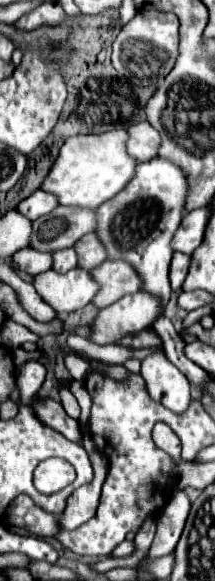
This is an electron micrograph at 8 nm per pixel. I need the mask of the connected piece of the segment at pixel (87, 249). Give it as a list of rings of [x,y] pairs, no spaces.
[[[96,234],[82,236],[82,240],[74,244],[74,250],[78,252],[78,266],[88,268],[88,270],[98,268],[108,258],[106,248],[102,248],[102,242],[98,240]]]

